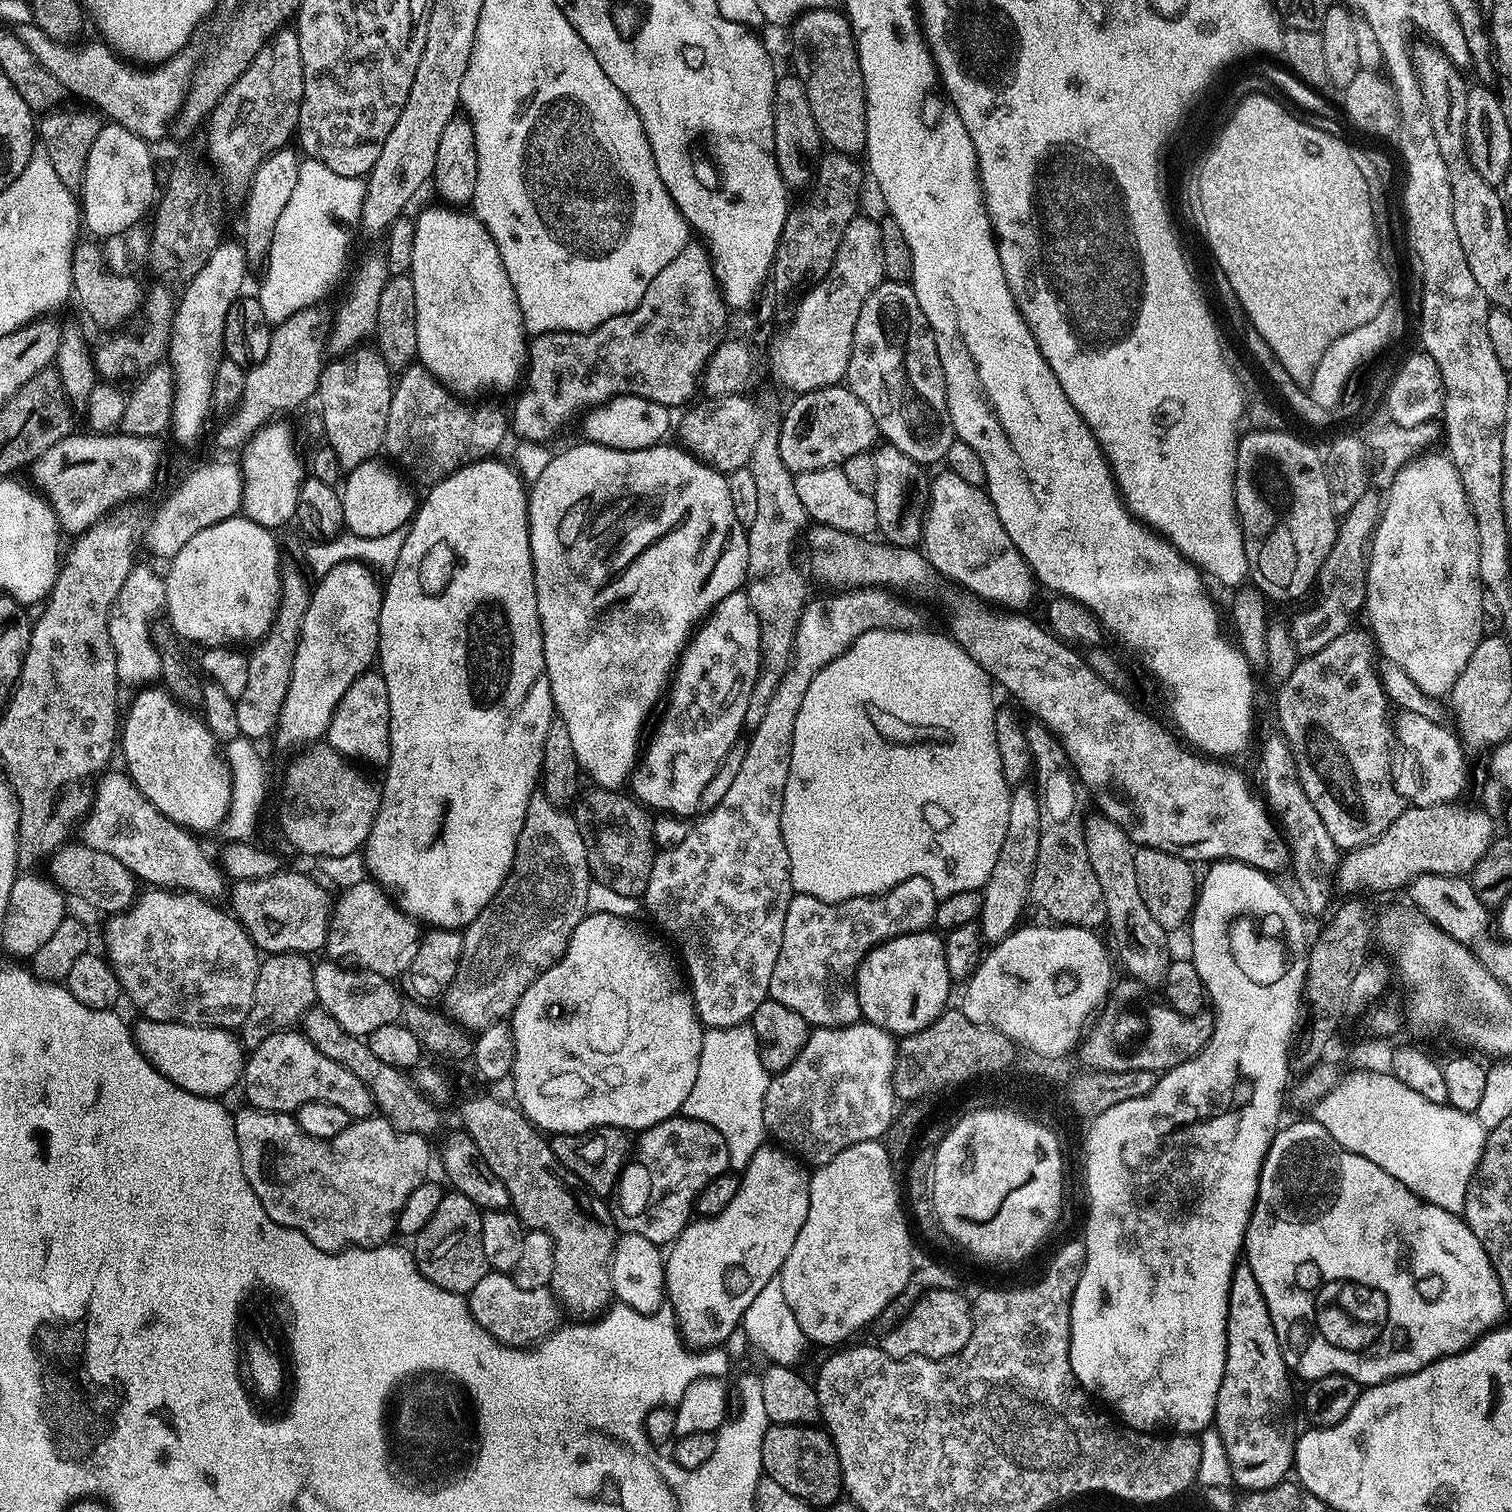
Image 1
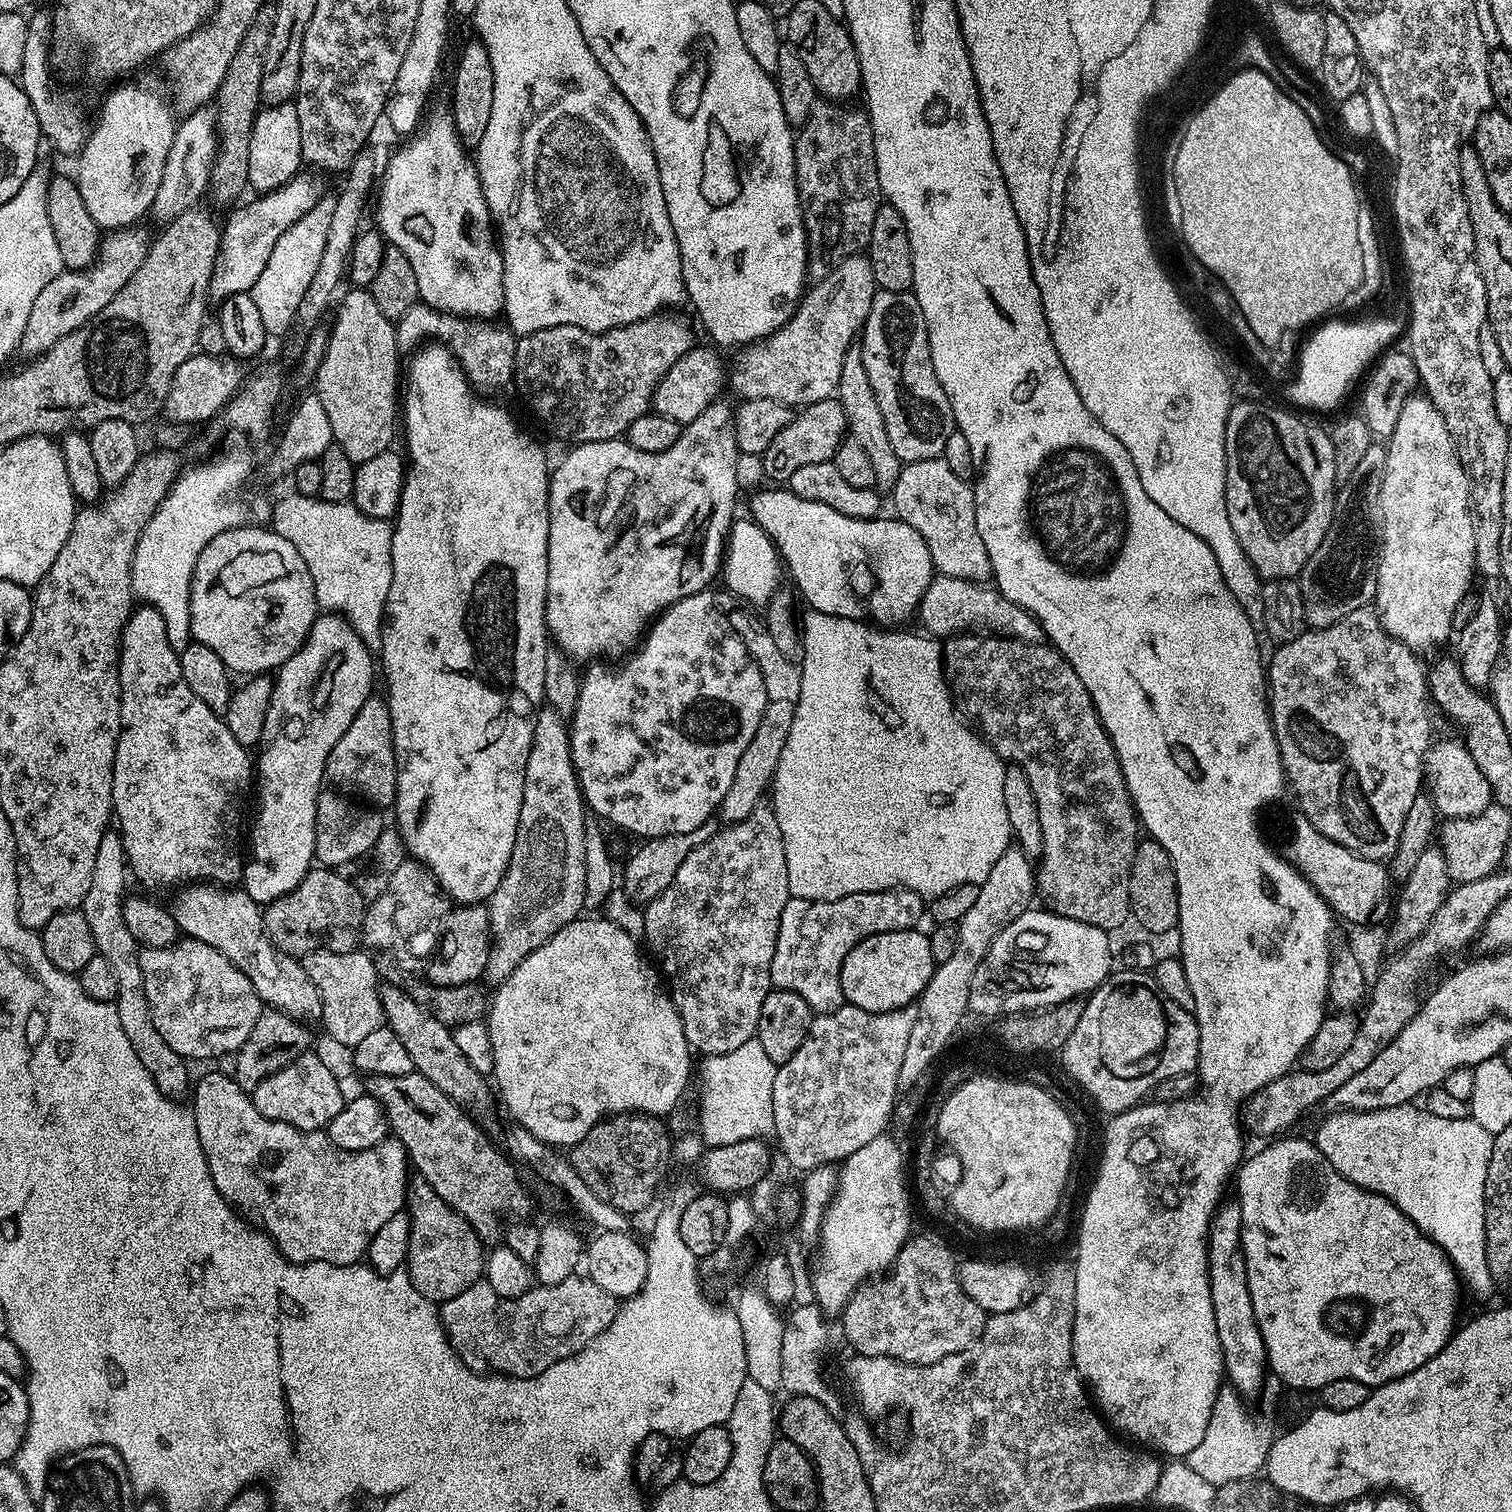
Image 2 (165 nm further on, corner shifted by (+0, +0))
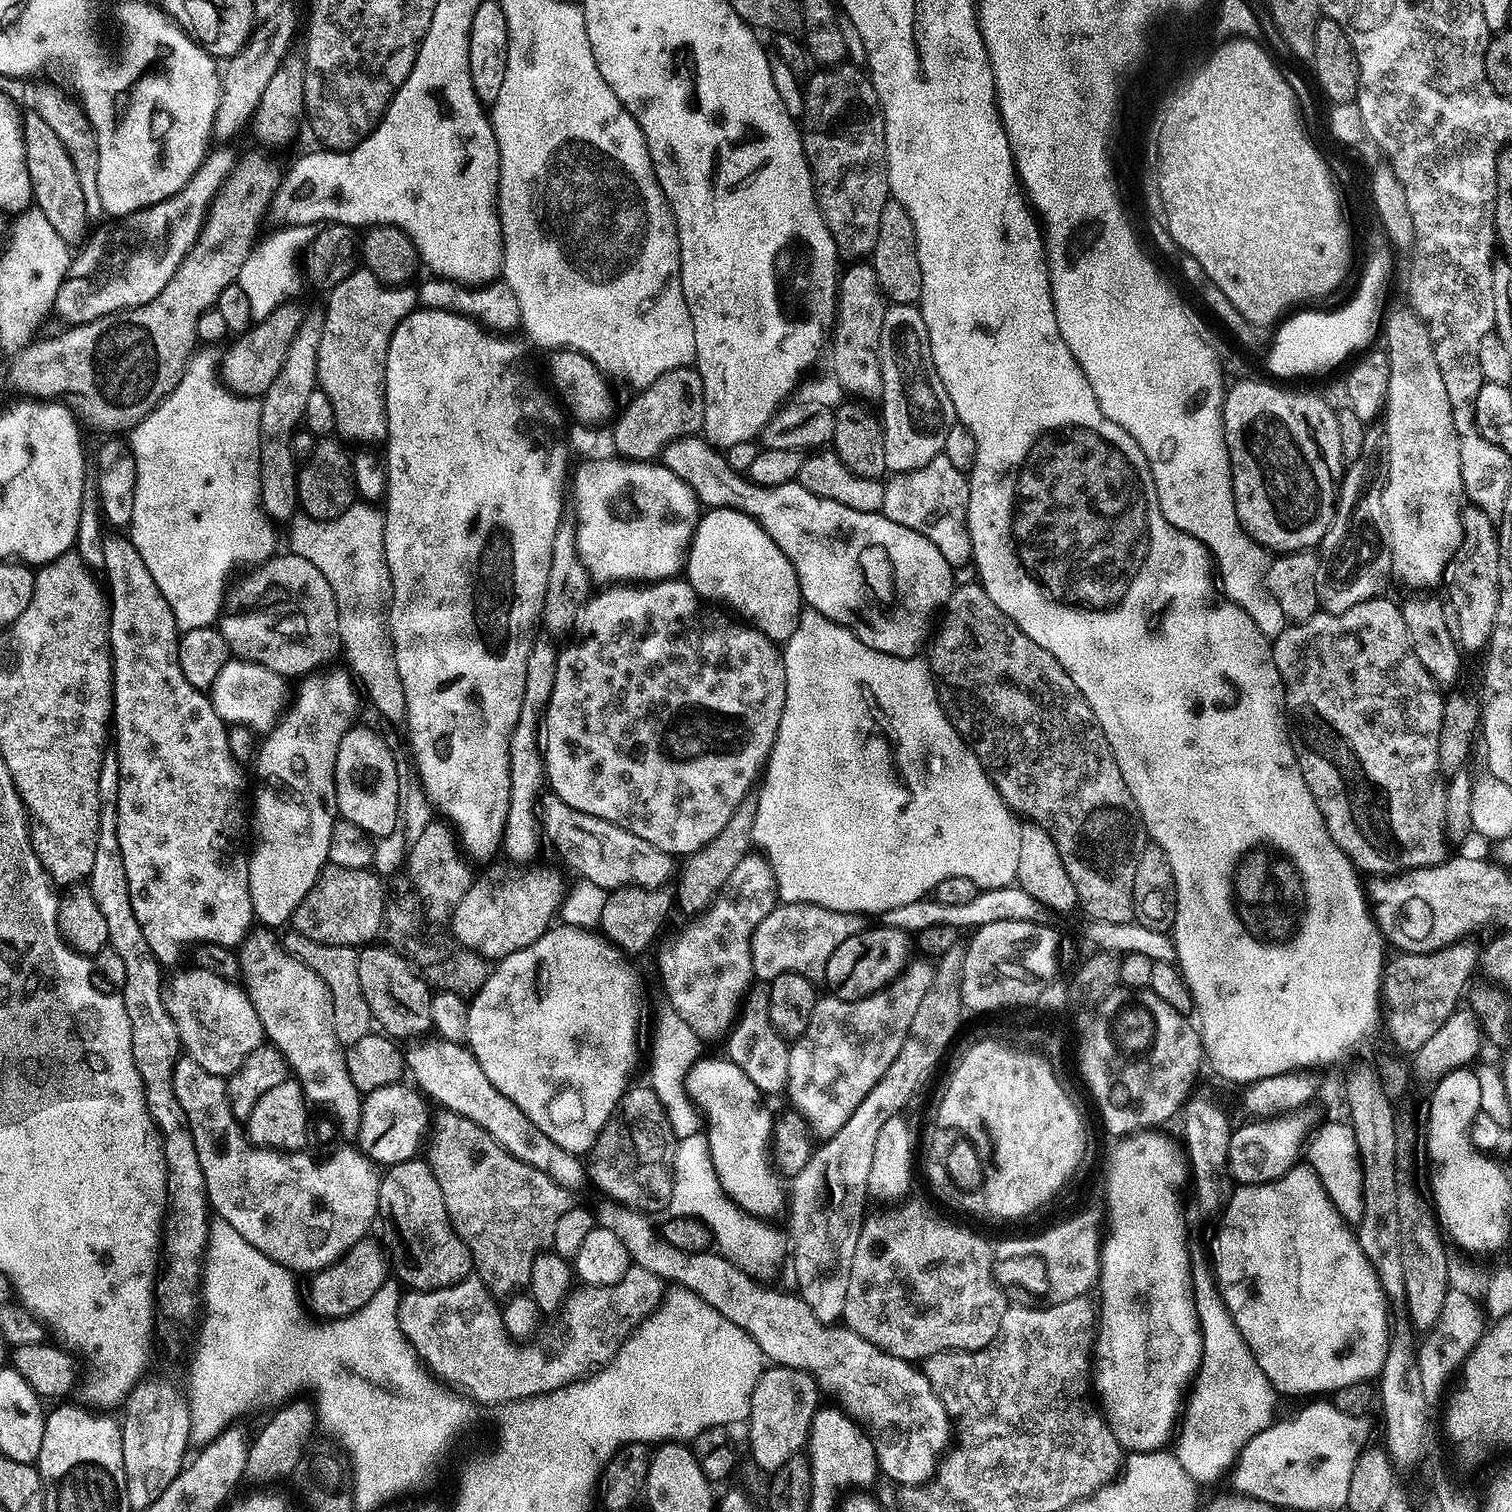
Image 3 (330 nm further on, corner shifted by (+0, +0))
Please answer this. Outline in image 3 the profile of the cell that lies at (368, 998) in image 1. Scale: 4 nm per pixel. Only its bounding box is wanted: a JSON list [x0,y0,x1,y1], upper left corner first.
[282,930,374,1046]

